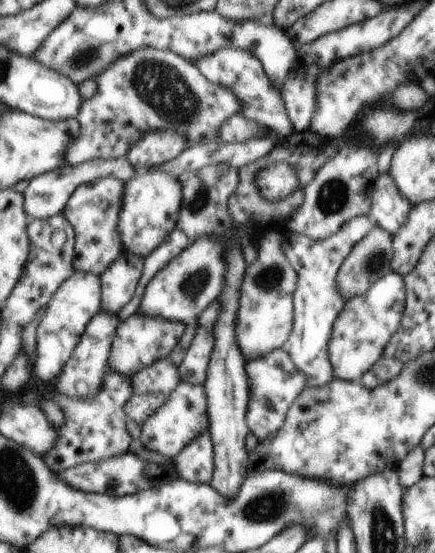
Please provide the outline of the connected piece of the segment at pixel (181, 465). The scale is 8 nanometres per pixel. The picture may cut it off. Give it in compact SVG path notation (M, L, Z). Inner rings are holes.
M204 432L197 440L174 458L179 477L192 483L210 484L215 474L215 445L210 433Z

